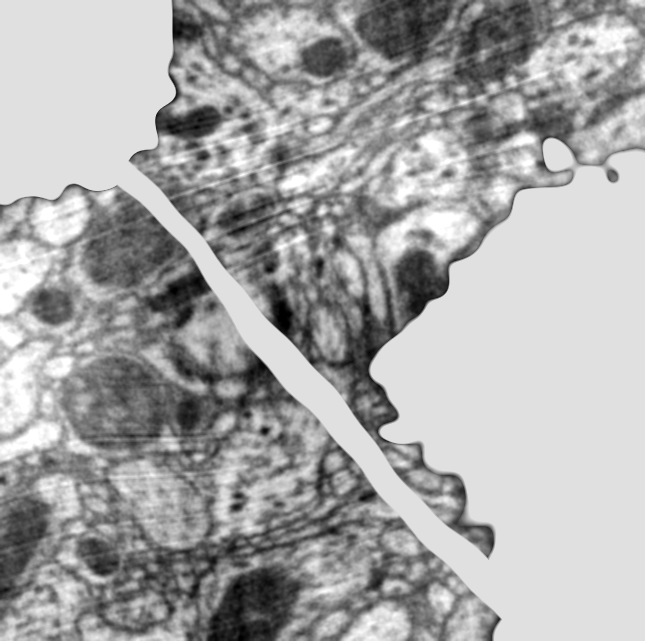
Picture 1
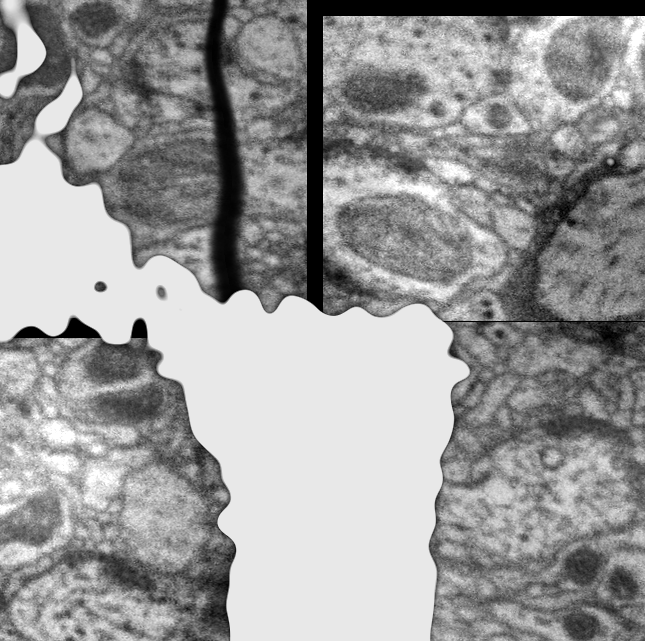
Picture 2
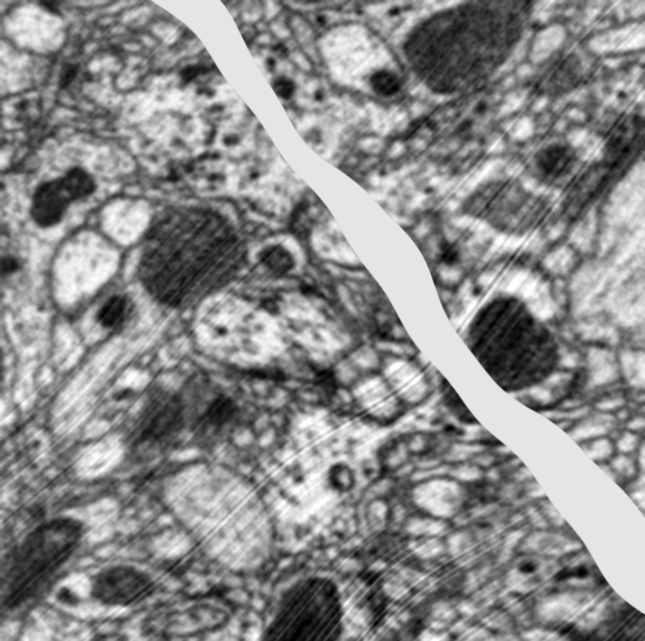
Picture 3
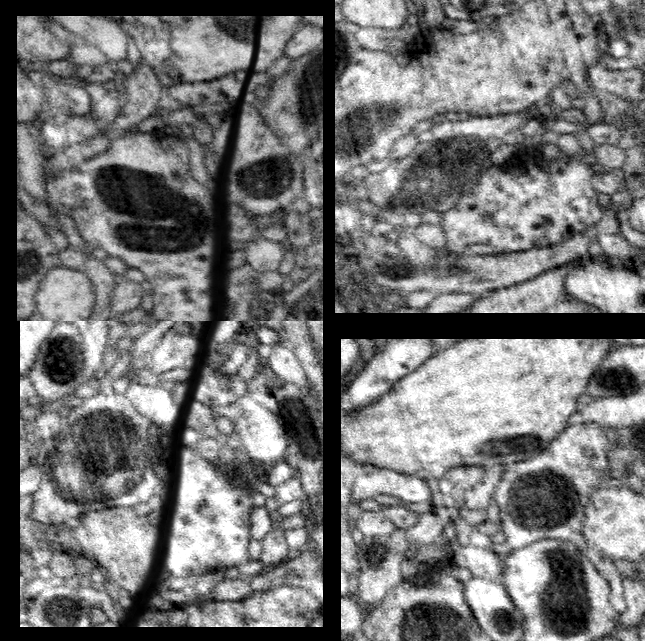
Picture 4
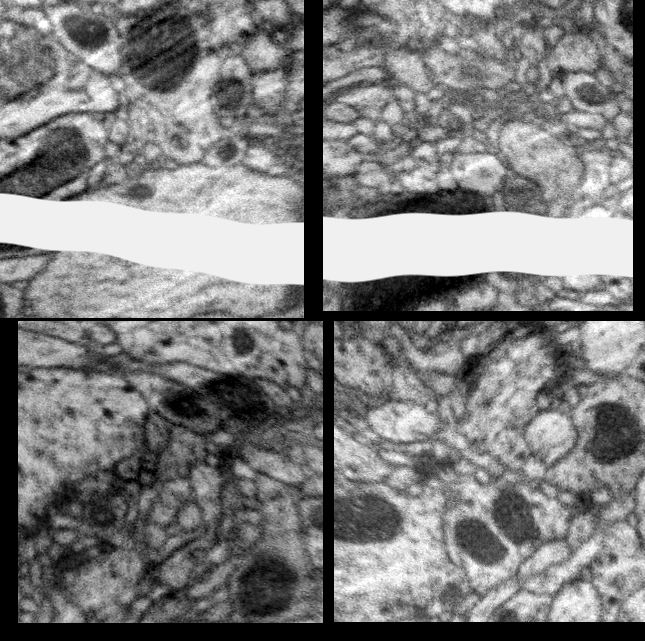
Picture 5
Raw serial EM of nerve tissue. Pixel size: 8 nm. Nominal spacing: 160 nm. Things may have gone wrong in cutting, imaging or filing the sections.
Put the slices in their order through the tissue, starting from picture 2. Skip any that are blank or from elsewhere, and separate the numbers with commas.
2, 3, 1, 4, 5

